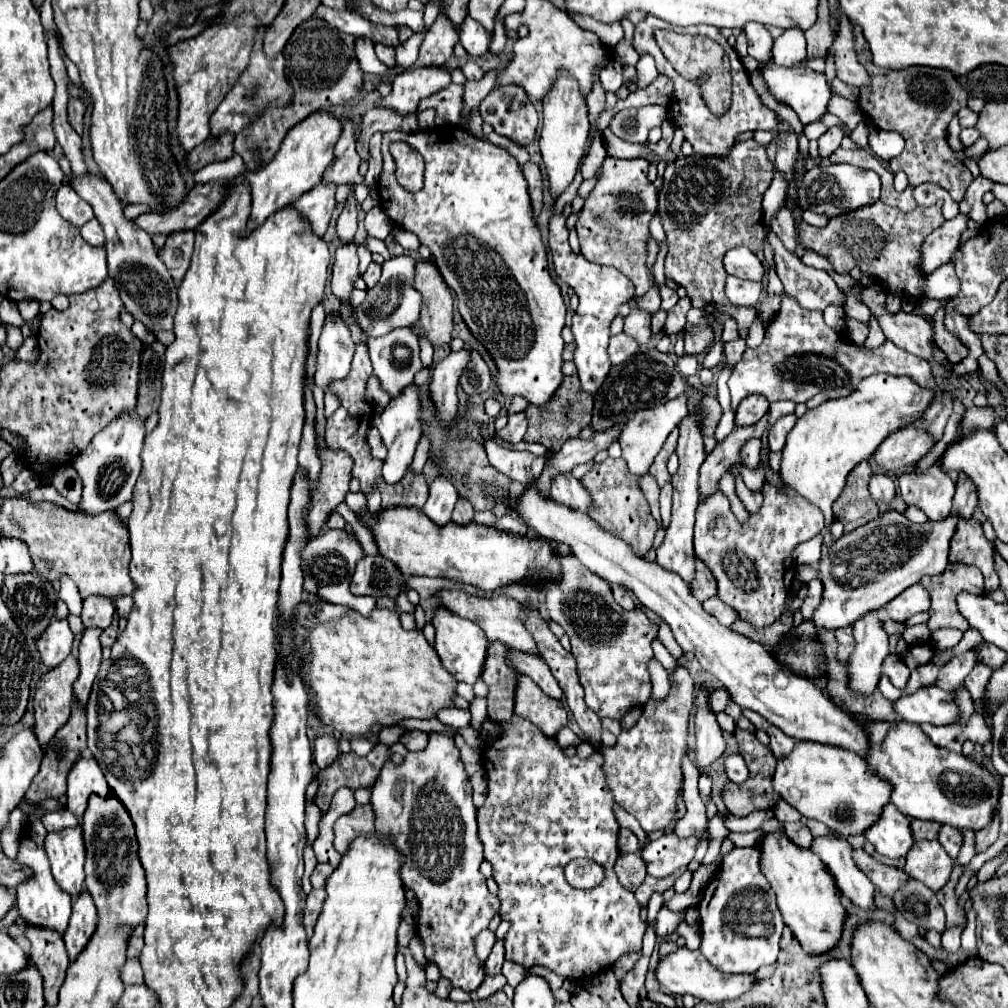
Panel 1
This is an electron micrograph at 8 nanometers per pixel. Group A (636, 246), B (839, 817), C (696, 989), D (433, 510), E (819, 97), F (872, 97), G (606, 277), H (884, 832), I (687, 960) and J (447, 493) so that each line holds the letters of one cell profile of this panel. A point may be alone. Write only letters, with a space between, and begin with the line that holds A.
A
B
C I
D J
E
F
G
H

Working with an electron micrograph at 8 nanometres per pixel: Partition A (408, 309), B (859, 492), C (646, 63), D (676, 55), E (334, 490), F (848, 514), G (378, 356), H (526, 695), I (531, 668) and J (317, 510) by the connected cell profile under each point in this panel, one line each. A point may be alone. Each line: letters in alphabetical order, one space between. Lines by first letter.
A
B F
C
D
E J
G
H
I

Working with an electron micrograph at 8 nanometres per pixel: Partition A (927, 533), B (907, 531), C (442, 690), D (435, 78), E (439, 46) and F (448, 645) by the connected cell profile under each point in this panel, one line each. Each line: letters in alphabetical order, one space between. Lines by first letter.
A B
C
D
E
F

